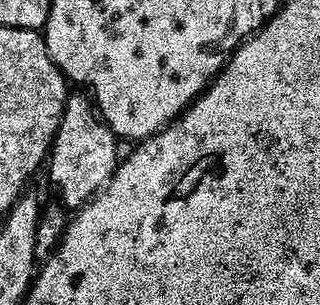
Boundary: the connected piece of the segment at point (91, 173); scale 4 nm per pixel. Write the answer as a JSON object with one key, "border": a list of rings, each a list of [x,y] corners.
{"border":[[[67,94],[64,113],[54,134],[54,146],[48,156],[50,183],[58,194],[55,195],[57,202],[68,209],[83,207],[99,191],[104,191],[120,162],[118,136],[98,114],[89,94],[78,94],[82,95]]]}

